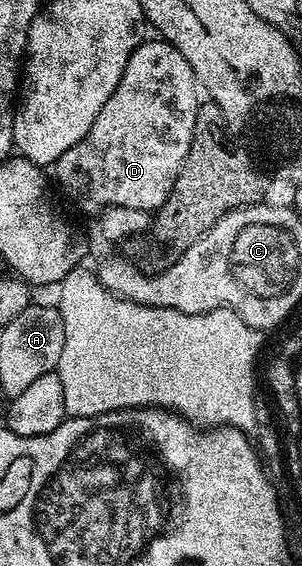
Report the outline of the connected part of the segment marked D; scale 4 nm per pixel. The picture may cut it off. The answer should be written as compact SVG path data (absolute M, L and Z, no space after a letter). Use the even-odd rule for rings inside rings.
M154 36L151 42L150 39L143 40L132 52L132 56L128 56L128 64L124 64L124 74L120 76L116 90L112 92L112 96L108 96L108 104L104 104L104 108L100 108L100 116L96 116L96 120L92 120L92 128L88 128L84 140L72 144L72 148L68 148L68 152L64 152L64 156L55 160L52 174L54 173L58 177L59 188L82 210L98 212L107 206L119 206L120 208L140 208L141 210L156 212L168 200L168 196L176 184L176 176L188 156L188 148L194 139L194 125L198 115L199 101L200 85L198 77L192 72L192 64L188 64L188 60L184 60L184 56L180 56L180 52L172 43L163 40L161 37Z

